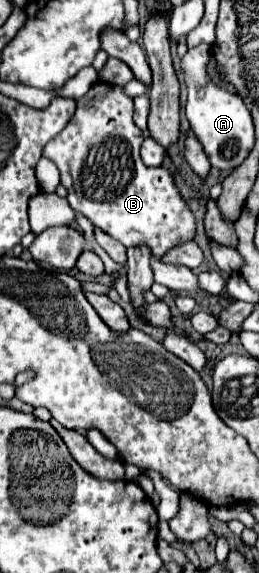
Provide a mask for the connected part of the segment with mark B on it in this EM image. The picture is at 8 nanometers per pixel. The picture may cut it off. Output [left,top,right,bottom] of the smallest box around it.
[43,81,197,257]

